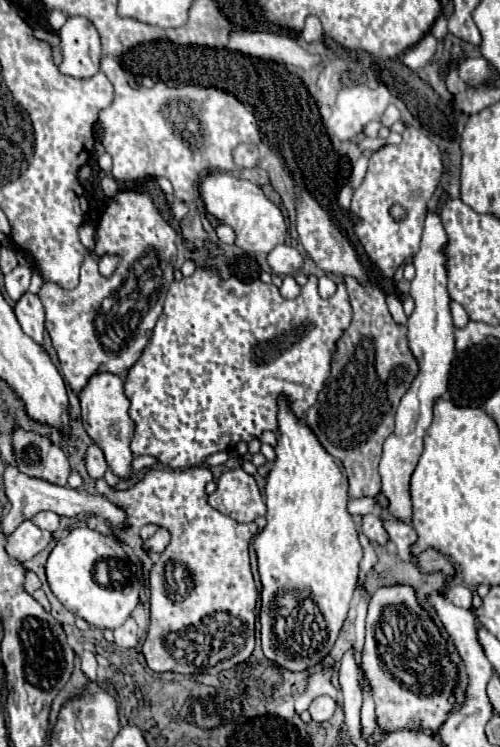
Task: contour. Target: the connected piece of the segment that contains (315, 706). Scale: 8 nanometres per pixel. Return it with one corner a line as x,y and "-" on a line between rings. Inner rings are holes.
319,696
319,698
315,698
315,700
311,702
309,714
311,714
311,718
313,718
315,722
325,722
325,720
329,720
329,718
333,716
335,708
337,708
337,704
335,704
329,696

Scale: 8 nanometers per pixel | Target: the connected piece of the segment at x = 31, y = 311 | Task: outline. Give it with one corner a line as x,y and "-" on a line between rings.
25,292
17,302
15,302
15,314
17,314
17,320
23,328
23,332
27,336
31,336
35,342
43,342
43,332
45,332
45,326
43,326
43,320
45,320
45,312
43,312
43,304
39,300
37,294
31,294
31,292

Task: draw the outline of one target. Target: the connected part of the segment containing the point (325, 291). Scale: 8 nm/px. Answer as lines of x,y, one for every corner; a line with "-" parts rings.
323,276
323,278
319,278
319,294
321,294
321,298
331,298
333,294
335,294
335,282
331,280
331,278
327,278
327,276

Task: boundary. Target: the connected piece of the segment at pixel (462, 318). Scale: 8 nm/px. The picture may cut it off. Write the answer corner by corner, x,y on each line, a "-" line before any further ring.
451,300
449,306
451,306
451,314
453,314
453,324
455,324
457,328
463,328
463,326
469,322
467,312
465,312
465,310
461,308
461,304
455,302
455,300

